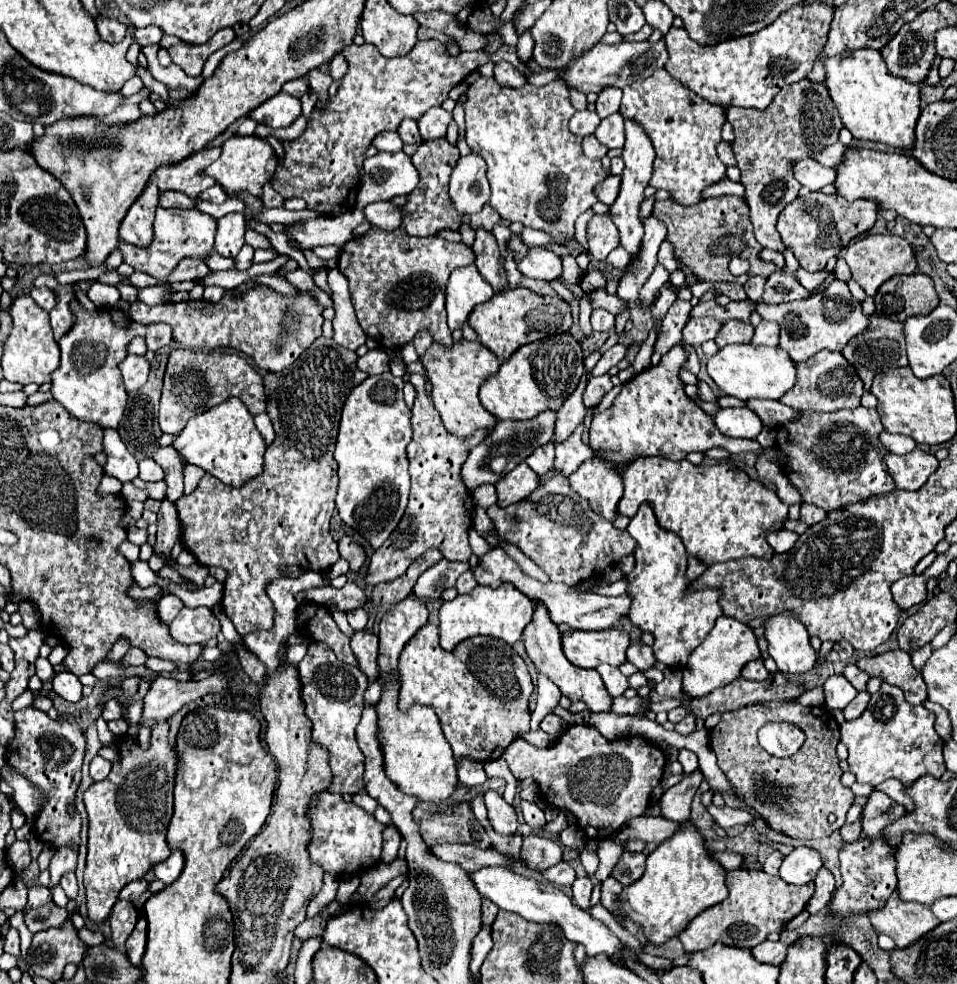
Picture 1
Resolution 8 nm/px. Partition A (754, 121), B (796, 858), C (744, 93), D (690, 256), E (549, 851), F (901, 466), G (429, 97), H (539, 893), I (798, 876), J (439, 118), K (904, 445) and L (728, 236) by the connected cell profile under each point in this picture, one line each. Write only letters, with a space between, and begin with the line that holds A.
A
B I
C
D L
E
F
G
H
J
K

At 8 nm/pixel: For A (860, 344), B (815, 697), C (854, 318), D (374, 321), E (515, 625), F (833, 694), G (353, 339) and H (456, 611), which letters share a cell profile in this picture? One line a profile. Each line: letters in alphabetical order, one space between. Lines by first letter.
A
B
C
D
E H
F
G

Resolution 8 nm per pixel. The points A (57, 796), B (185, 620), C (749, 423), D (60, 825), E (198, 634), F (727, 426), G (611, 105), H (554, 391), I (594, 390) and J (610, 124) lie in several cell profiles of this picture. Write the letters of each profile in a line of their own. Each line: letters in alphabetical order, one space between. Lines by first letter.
A D
B E
C F
G
H
I
J

